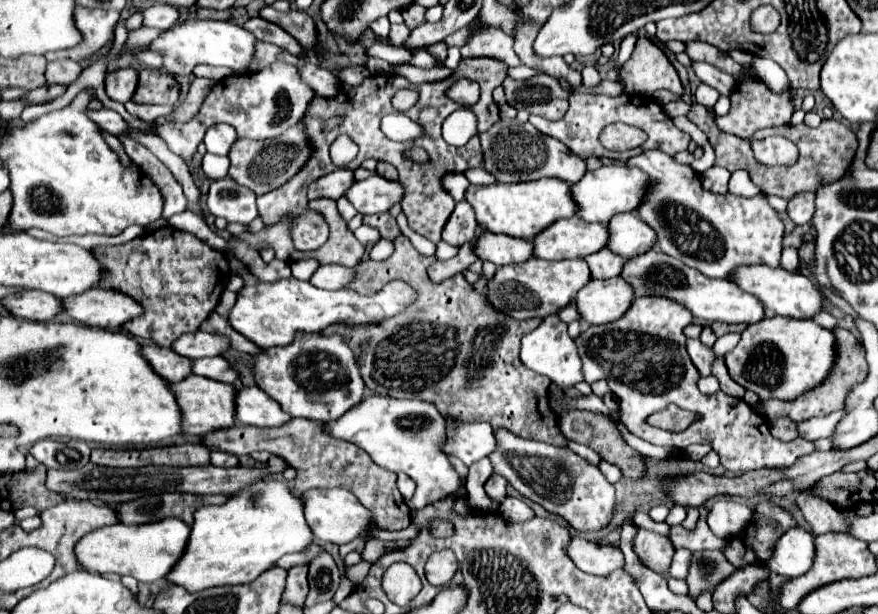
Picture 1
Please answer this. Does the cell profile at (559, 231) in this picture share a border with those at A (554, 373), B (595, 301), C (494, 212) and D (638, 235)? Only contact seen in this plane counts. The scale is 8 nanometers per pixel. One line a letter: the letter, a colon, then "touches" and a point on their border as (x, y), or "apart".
A: apart
B: apart
C: touches (553, 223)
D: touches (609, 234)

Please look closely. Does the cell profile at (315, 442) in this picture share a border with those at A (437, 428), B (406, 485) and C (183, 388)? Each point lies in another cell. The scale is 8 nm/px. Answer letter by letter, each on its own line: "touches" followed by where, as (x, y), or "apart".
A: touches (358, 447)
B: touches (398, 489)
C: touches (218, 430)

